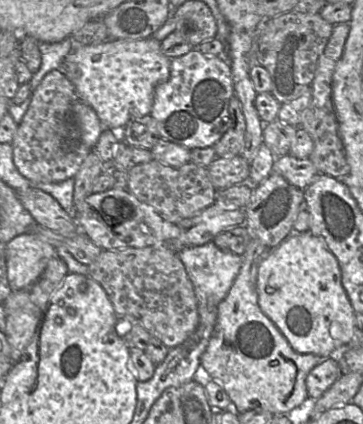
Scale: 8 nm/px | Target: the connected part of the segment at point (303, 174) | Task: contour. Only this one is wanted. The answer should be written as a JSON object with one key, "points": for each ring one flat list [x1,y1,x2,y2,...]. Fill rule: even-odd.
{"points":[[290,154,275,159,274,172,301,190,305,190,321,174,309,158,298,159]]}

